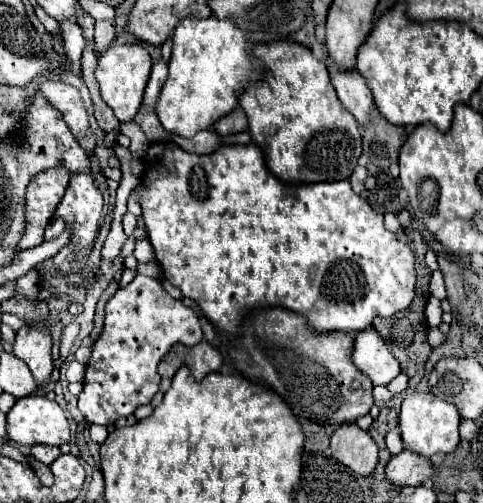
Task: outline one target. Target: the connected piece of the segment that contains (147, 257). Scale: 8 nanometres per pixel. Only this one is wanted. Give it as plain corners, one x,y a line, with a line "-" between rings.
138,240
136,242
134,256
136,256
138,262
152,262
152,260
156,260
154,258
154,250
152,250
152,244
148,240

